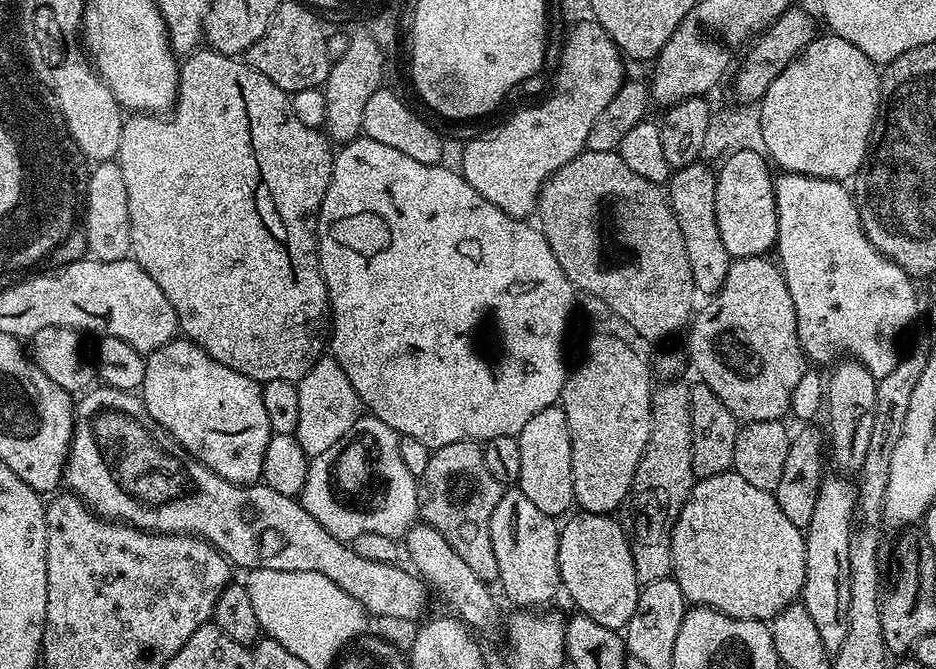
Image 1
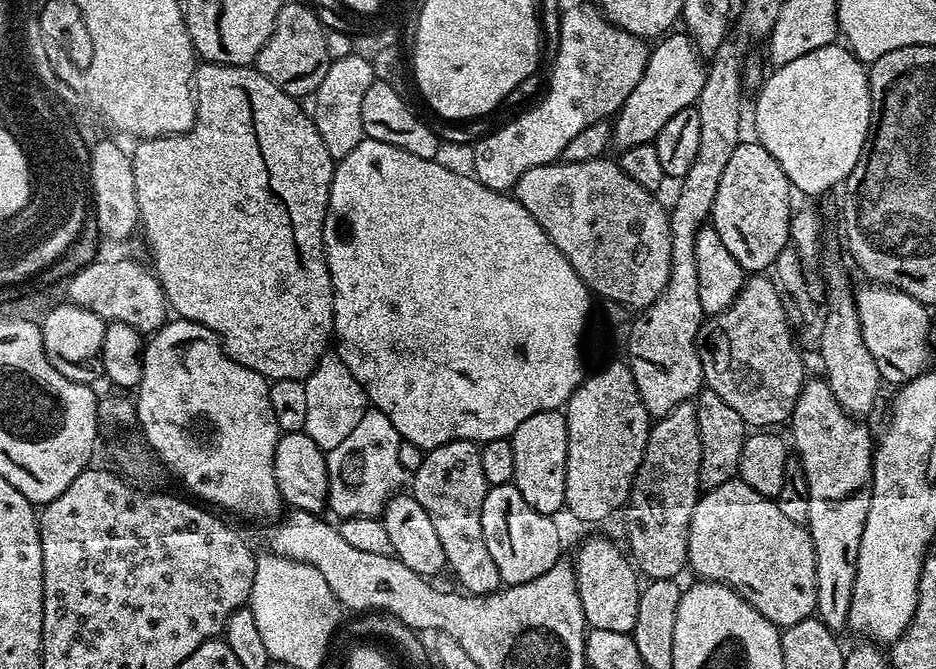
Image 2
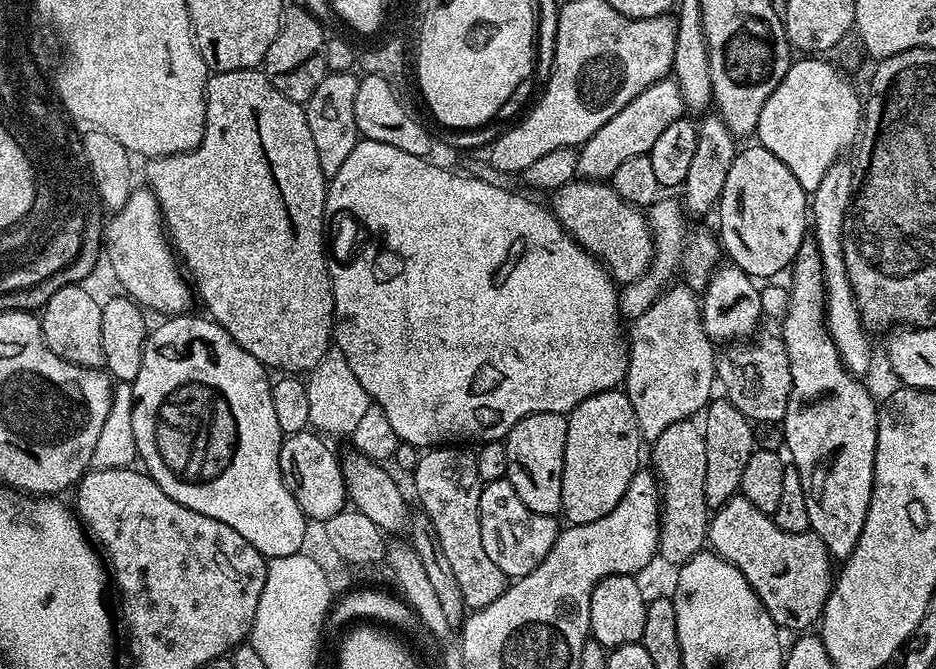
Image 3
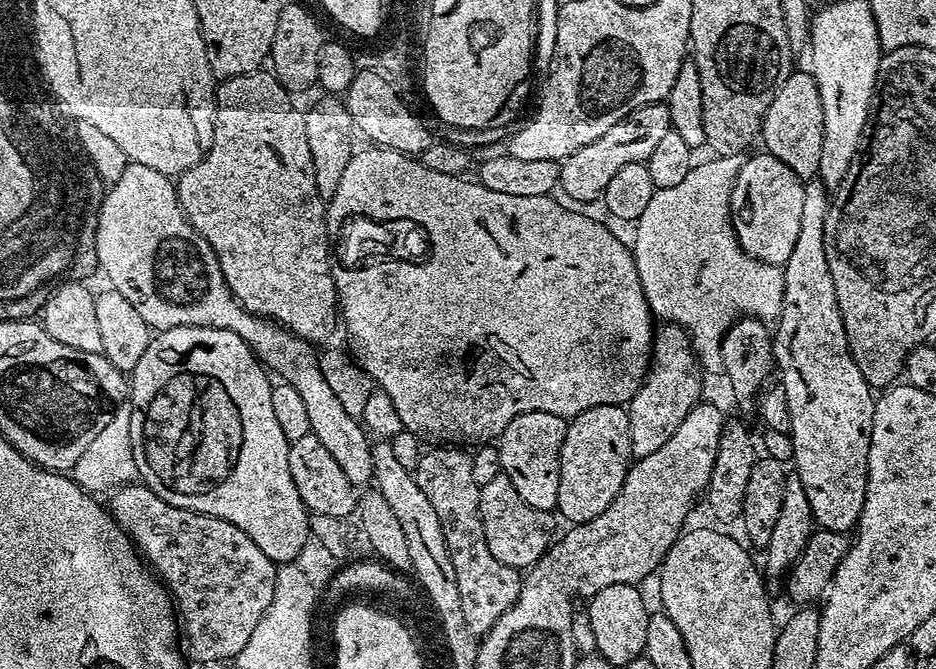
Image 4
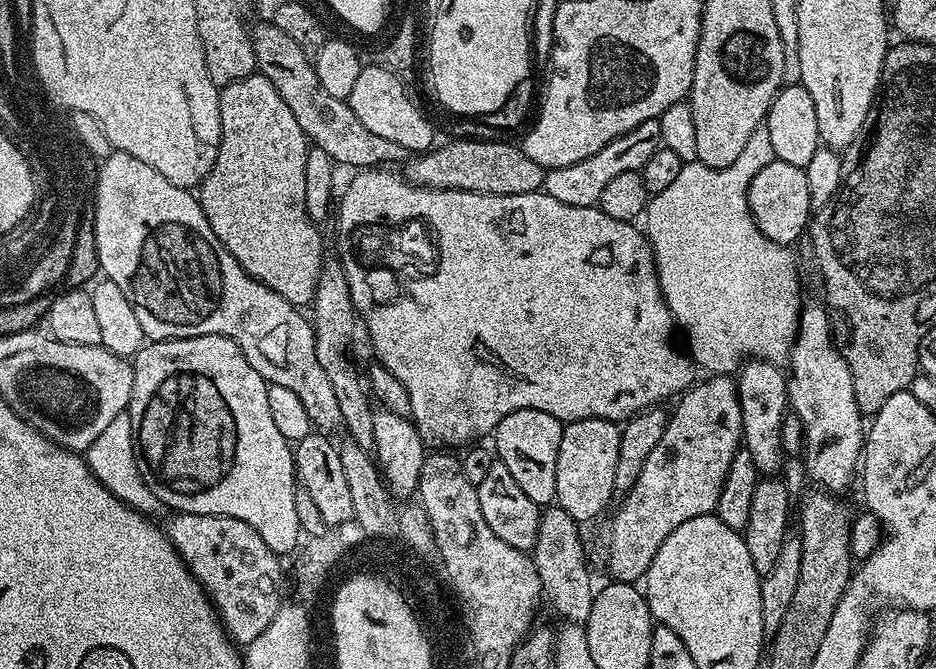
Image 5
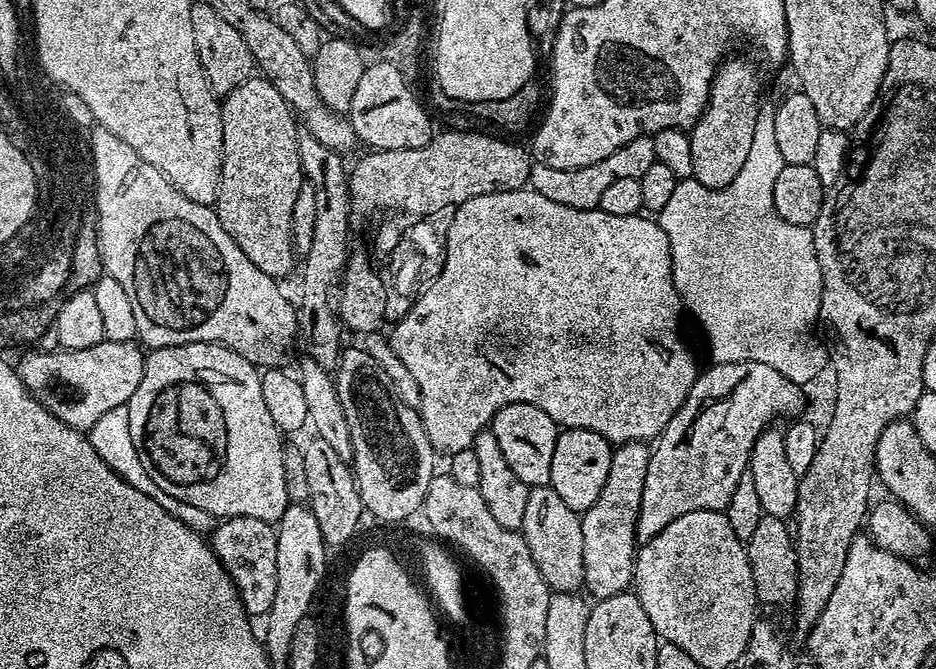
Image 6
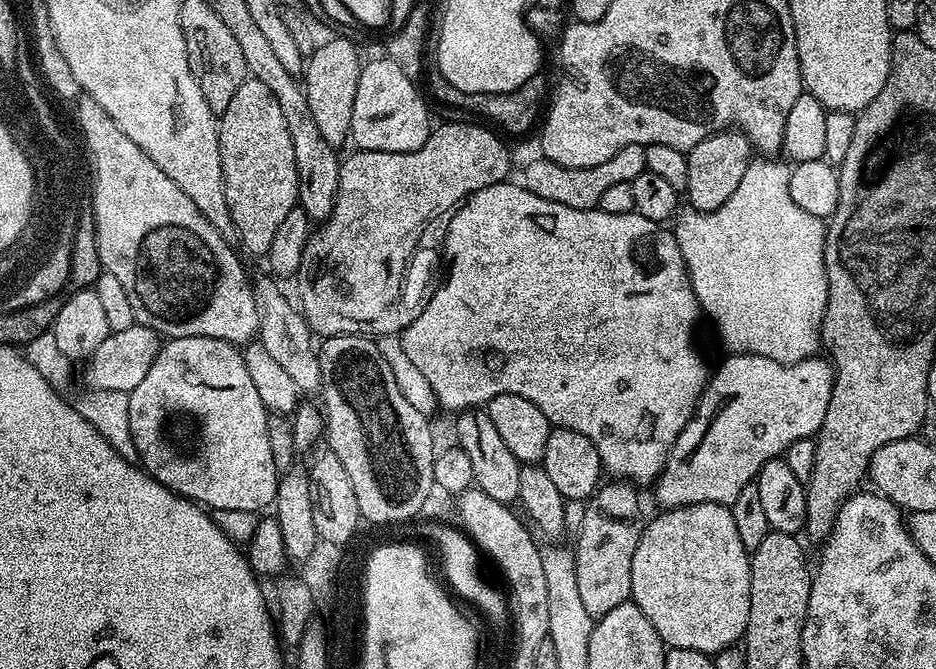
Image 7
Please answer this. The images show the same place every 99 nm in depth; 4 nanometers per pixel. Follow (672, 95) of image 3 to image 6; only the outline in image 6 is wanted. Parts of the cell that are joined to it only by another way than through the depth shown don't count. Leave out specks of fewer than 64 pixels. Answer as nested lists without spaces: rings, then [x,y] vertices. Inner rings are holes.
[[[639,136],[634,142],[626,142],[614,154],[602,158],[602,162],[594,162],[594,166],[582,166],[574,170],[557,170],[555,166],[533,163],[527,187],[532,188],[542,198],[550,198],[550,202],[558,202],[558,206],[570,206],[574,210],[590,210],[600,207],[602,193],[617,178],[634,178],[640,180],[646,169],[656,164],[654,142],[651,136]]]

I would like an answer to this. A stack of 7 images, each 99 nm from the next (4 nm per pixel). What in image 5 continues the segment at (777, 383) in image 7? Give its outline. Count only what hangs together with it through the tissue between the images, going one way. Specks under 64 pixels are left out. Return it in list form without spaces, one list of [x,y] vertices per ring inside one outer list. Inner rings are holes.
[[[712,374],[701,382],[693,383],[687,392],[675,401],[676,409],[671,409],[668,425],[658,441],[658,446],[650,450],[650,458],[646,458],[646,466],[642,466],[642,474],[638,474],[638,482],[634,482],[623,497],[624,505],[616,512],[616,517],[608,524],[608,545],[604,548],[604,560],[608,563],[608,572],[613,581],[639,581],[650,566],[654,554],[658,554],[658,546],[682,526],[682,522],[690,522],[690,518],[710,516],[715,513],[718,494],[722,494],[722,482],[726,482],[726,470],[734,454],[742,447],[744,427],[742,426],[742,410],[740,399],[736,393],[736,382],[728,374]]]

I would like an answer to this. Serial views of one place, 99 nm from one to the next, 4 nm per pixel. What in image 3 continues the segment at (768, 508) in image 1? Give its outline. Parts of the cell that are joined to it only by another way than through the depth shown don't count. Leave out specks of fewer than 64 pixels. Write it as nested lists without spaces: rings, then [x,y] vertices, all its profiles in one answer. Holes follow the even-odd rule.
[[[737,494],[711,513],[707,543],[711,551],[742,572],[777,628],[800,634],[819,621],[828,601],[826,585],[833,579],[834,561],[818,534],[811,530],[790,534],[778,527],[769,513],[760,512],[758,506]]]

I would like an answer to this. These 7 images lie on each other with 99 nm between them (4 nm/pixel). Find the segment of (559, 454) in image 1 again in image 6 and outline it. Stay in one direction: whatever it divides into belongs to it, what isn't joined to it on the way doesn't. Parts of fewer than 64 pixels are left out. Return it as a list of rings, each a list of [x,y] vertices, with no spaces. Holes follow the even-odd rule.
[[[514,402],[510,406],[502,406],[502,410],[494,414],[490,431],[494,438],[498,438],[498,447],[506,462],[510,462],[510,470],[514,470],[524,484],[529,488],[549,487],[550,461],[554,459],[554,442],[558,435],[558,425],[550,418],[550,414],[538,410],[538,406]]]

